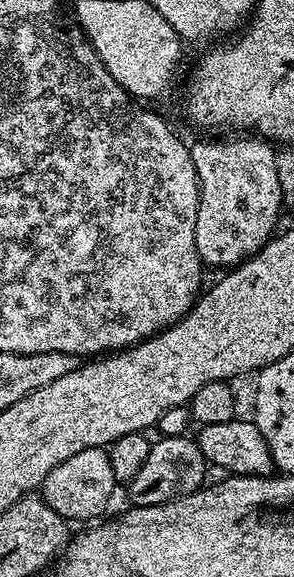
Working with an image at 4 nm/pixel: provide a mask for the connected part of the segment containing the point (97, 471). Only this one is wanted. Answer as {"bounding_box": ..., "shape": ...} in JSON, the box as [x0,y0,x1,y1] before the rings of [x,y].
{"bounding_box":[39,448,117,522],"shape":[[[90,448],[81,450],[80,453],[54,467],[40,484],[39,492],[46,504],[53,507],[57,514],[61,514],[69,522],[75,520],[91,522],[105,514],[103,512],[115,487],[117,481],[113,474],[110,453],[106,449]]]}

